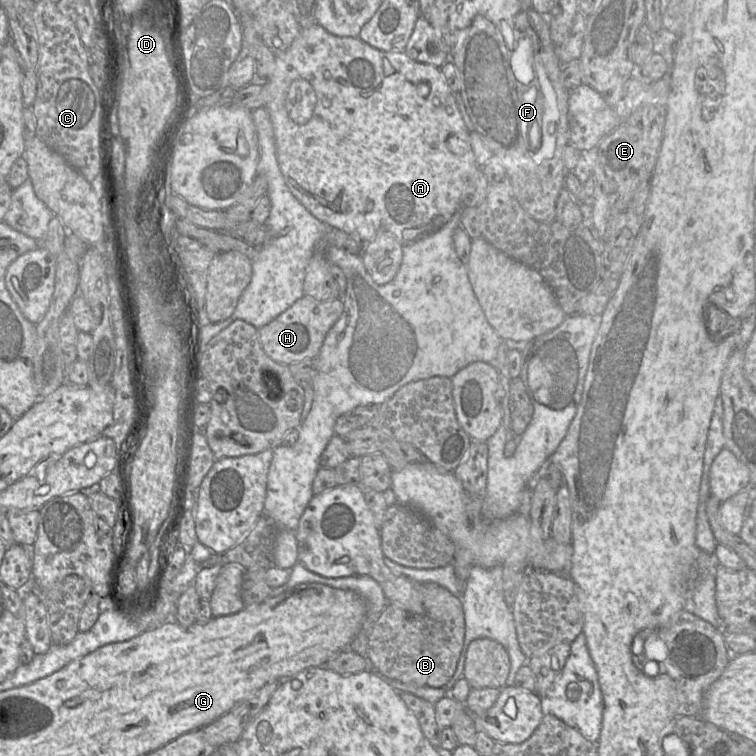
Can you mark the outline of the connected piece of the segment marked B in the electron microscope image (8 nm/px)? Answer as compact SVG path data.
M417 583L424 612L412 615L388 603L368 639L370 669L418 687L443 688L453 676L464 643L465 623L460 597L435 583Z

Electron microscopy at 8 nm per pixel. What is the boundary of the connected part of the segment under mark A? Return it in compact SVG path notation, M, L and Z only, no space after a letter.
M318 23L301 29L291 46L275 59L276 68L264 85L265 108L273 125L278 163L288 189L314 217L330 227L356 234L364 242L370 242L380 234L392 234L404 245L415 243L440 229L462 206L468 177L479 166L472 150L470 132L441 68L415 61L405 51L384 52L359 37L333 35Z

